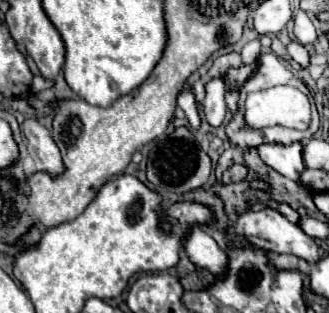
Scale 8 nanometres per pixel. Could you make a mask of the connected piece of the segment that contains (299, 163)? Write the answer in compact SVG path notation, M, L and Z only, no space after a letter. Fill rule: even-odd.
M299 142L289 144L289 146L283 146L283 144L261 144L261 146L257 146L257 152L259 152L261 160L269 168L273 168L279 174L299 182L299 174L305 168Z

